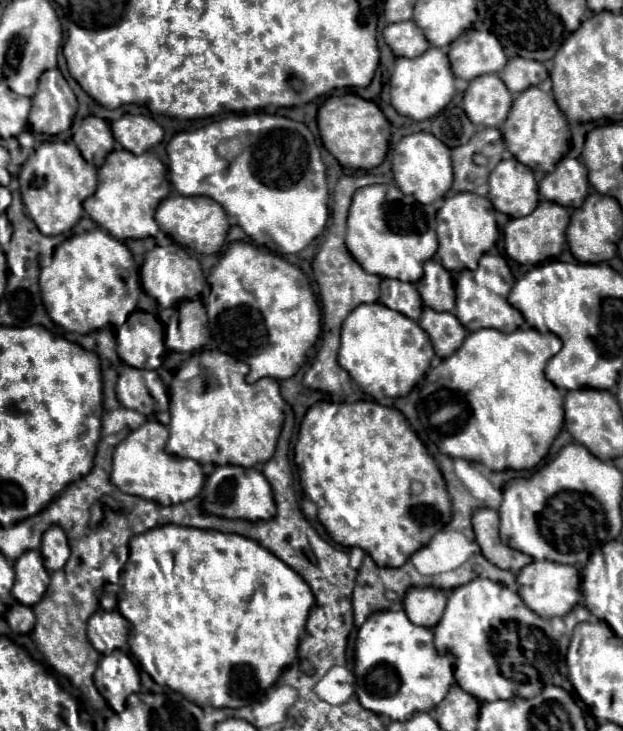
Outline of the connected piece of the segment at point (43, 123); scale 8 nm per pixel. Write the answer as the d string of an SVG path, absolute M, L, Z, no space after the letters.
M57 69L45 73L45 75L41 77L39 91L37 91L37 95L33 97L33 107L31 107L31 113L29 113L31 129L33 129L35 133L47 133L47 135L63 133L63 131L67 131L67 129L71 127L73 117L75 117L75 111L77 111L75 95L73 95L71 87L65 85L65 77L63 77Z

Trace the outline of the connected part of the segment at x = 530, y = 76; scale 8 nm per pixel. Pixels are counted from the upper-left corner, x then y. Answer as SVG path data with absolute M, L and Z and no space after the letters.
M513 57L505 65L505 69L499 73L499 77L503 79L503 83L507 85L507 89L511 93L521 93L527 87L539 85L549 75L547 75L547 69L543 67L543 63L539 63L539 61L525 61L523 57Z

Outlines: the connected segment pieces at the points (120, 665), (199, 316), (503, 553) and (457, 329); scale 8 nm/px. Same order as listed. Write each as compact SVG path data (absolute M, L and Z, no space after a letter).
M113 651L111 655L103 655L101 661L94 674L94 682L99 689L99 693L107 699L107 703L117 711L121 713L126 707L126 700L131 693L137 693L140 691L140 672L135 666L133 661L129 659L129 655L125 655L123 651Z
M199 299L181 301L176 315L166 324L165 345L168 350L191 354L206 346L210 332L203 303Z
M477 509L471 517L475 541L481 547L481 553L499 569L507 571L521 571L533 559L517 549L511 549L499 539L499 513L495 509Z
M429 307L423 309L419 325L431 337L435 353L441 359L453 355L461 347L461 341L467 335L467 329L457 321L457 317L453 313L447 313L447 311L439 313L439 311L429 309Z

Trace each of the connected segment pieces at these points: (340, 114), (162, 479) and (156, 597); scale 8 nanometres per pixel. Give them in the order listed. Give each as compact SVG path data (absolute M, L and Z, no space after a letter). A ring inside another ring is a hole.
M353 93L333 95L319 107L317 123L319 123L319 133L321 133L325 149L343 167L373 169L383 163L387 149L389 149L391 125L373 101L367 101L367 99L353 95ZM349 101L355 101L355 103L349 103Z
M145 421L141 427L133 429L115 447L111 483L117 485L123 493L137 495L155 501L159 505L175 505L197 497L205 485L205 475L201 465L193 459L169 455L165 451L167 439L169 439L169 429L159 421Z
M161 525L155 529L149 529L141 535L135 535L129 541L129 559L125 563L123 570L123 593L119 601L119 611L121 615L131 623L131 635L129 635L129 647L135 659L139 661L141 669L153 677L155 683L167 685L169 689L181 693L189 701L205 707L243 707L243 705L253 705L257 703L265 691L277 683L281 673L297 659L297 647L299 639L305 631L305 621L307 613L313 607L313 593L305 579L289 569L279 557L269 553L265 547L261 547L257 541L237 535L237 533L221 533L213 529L195 529L195 527L181 527L181 525Z

